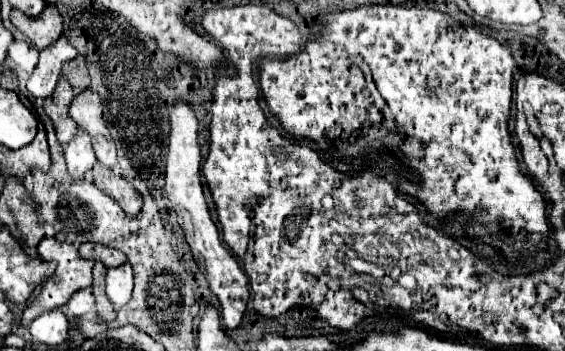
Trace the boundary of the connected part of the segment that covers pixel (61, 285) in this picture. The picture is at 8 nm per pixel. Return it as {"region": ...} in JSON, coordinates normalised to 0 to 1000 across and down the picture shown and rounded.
{"region":[[[78,678],[71,695],[67,695],[67,724],[78,735],[78,741],[96,741],[103,746],[103,764],[96,775],[92,792],[85,792],[78,809],[74,809],[74,832],[67,843],[64,860],[57,860],[42,895],[39,895],[39,912],[35,923],[46,934],[64,900],[71,900],[74,889],[85,889],[85,883],[96,883],[96,877],[106,877],[113,872],[124,843],[152,815],[163,815],[163,758],[166,758],[166,741],[149,741],[138,718],[135,701],[120,695],[120,689],[103,689],[99,678]]]}

